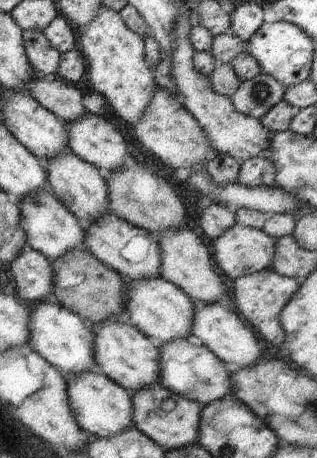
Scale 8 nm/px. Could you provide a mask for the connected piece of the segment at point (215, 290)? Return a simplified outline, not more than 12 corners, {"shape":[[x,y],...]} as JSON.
{"shape":[[190,228],[157,237],[159,275],[194,302],[228,294],[208,247]]}

